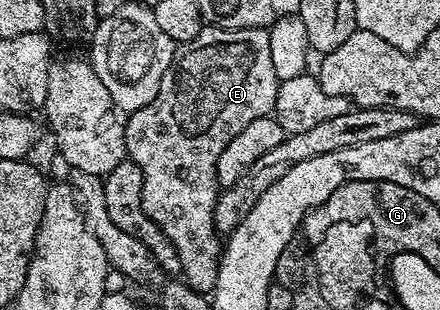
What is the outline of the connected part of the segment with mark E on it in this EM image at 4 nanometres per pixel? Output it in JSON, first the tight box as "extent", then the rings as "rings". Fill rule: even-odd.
{"extent":[124,25,280,293],"rings":[[[208,25],[194,41],[177,50],[158,85],[154,101],[131,112],[124,123],[127,158],[133,159],[142,169],[142,205],[172,242],[174,259],[184,270],[183,282],[201,293],[215,288],[222,254],[222,239],[214,225],[218,157],[222,157],[222,149],[226,149],[250,121],[258,121],[275,112],[279,88],[280,80],[274,73],[274,60],[270,57],[270,37],[265,28],[227,31]]]}

